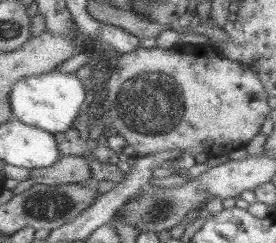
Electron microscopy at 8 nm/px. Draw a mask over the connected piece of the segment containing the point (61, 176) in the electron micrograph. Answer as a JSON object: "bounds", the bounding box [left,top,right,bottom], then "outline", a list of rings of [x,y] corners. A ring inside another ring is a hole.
{"bounds":[29,156,92,186],"outline":[[[60,156],[60,159],[50,167],[31,169],[29,178],[34,184],[50,186],[88,182],[92,179],[89,165],[80,156]]]}

